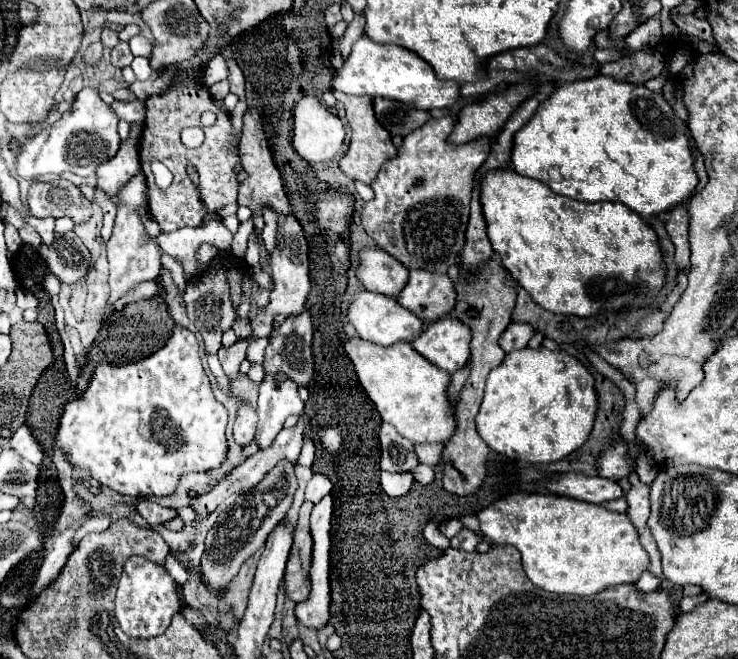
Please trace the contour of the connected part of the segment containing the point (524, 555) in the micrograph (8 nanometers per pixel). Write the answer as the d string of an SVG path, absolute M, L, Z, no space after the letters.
M509 494L477 514L481 522L481 532L493 544L511 544L521 552L521 562L527 578L537 588L555 594L575 594L593 596L605 588L619 584L633 584L649 566L649 554L639 542L637 530L627 514L607 510L597 504L585 504L581 500L571 500L555 494Z

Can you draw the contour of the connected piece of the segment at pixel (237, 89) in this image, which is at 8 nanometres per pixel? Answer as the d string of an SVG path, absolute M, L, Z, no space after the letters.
M227 58L227 66L229 66L229 76L227 76L227 80L231 82L233 94L237 94L237 96L243 100L243 94L245 94L245 76L243 76L241 68L237 66L237 62L235 62L233 58Z

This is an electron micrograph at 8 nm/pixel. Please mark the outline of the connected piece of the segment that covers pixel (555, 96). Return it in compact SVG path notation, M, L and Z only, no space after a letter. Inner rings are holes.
M597 74L593 78L583 78L583 80L575 80L575 82L567 82L567 84L559 84L555 86L555 90L549 94L549 98L545 98L537 112L533 114L533 118L521 128L517 130L517 134L513 136L513 150L511 150L511 164L515 168L517 174L521 176L529 176L529 178L535 178L535 180L541 180L545 182L553 192L561 194L561 196L569 196L573 200L581 200L581 202L601 202L601 200L609 200L609 202L621 202L625 204L627 208L635 210L637 214L641 216L651 216L651 214L659 214L659 212L665 212L669 210L671 206L683 202L691 192L693 188L697 186L697 174L693 172L693 156L691 156L691 150L687 146L687 136L685 136L685 122L681 122L673 108L665 102L663 94L661 92L651 92L647 90L645 86L629 86L627 82L617 82L609 76L603 76L603 74ZM551 170L557 170L559 172L559 178L553 178L551 176Z

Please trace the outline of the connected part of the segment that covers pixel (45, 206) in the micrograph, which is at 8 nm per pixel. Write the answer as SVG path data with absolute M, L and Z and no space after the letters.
M69 180L35 182L29 188L29 210L37 218L47 216L69 216L75 224L83 224L91 218L91 202L79 192L79 188Z

